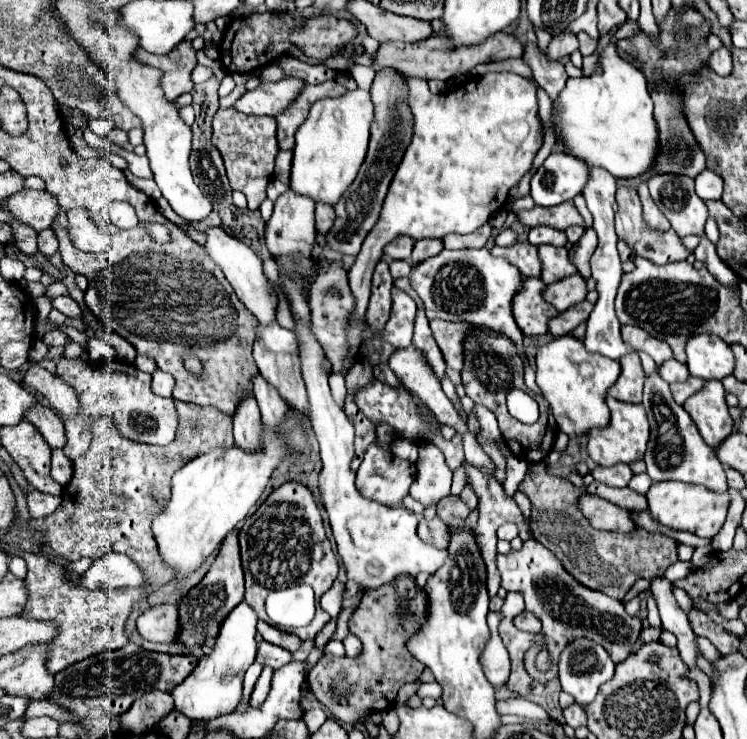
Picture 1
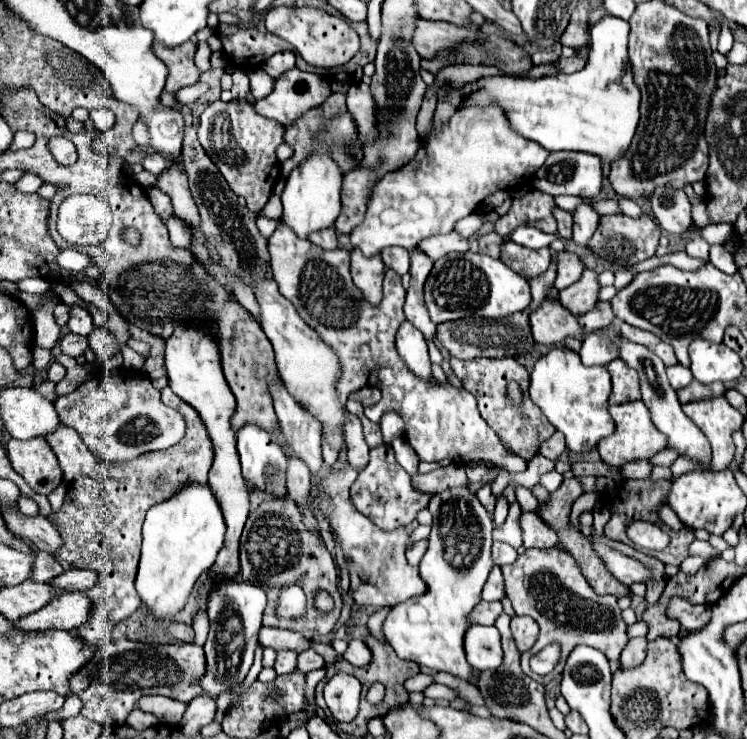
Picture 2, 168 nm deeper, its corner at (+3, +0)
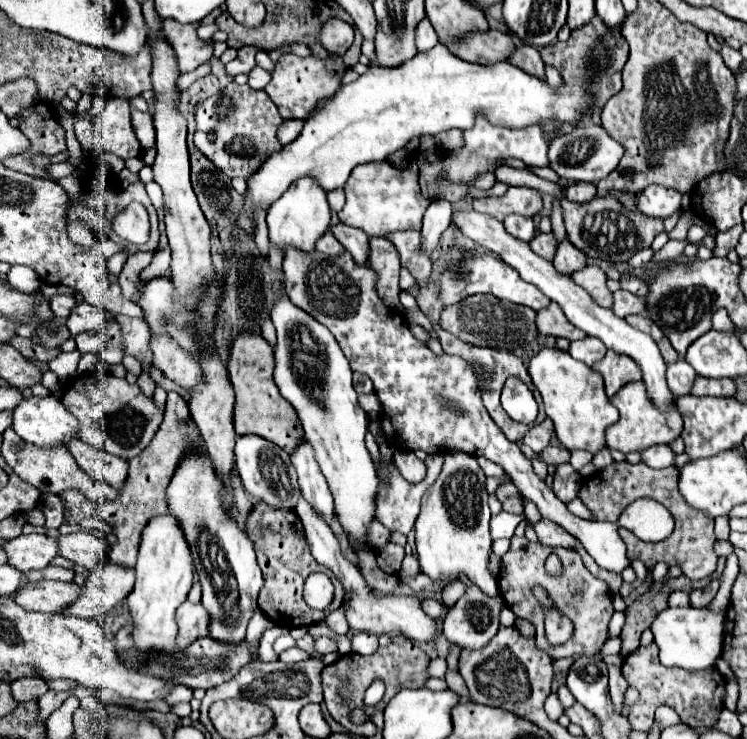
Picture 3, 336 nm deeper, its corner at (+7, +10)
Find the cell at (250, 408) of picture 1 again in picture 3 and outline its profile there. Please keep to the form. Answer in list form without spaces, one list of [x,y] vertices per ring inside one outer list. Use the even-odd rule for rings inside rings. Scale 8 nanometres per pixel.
[[[244,434],[236,440],[236,468],[240,472],[244,488],[258,500],[264,500],[276,508],[286,506],[294,510],[294,502],[298,500],[298,480],[296,470],[290,462],[290,456],[276,444],[268,442],[266,438],[260,438],[256,434]]]

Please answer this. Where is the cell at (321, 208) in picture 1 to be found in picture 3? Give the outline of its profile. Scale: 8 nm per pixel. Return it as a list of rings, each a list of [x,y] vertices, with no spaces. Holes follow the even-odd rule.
[[[328,230],[324,236],[318,238],[318,242],[316,242],[316,250],[322,250],[322,252],[326,252],[326,254],[334,254],[334,256],[338,256],[338,254],[344,252],[342,244],[334,238],[334,234],[332,234],[330,230]]]

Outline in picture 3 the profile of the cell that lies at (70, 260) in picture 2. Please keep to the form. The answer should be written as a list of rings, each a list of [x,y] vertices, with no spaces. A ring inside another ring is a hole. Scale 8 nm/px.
[[[70,222],[68,226],[68,236],[74,244],[78,246],[86,246],[86,248],[96,248],[96,238],[94,234],[90,234],[90,230],[86,226],[82,226],[80,222]]]

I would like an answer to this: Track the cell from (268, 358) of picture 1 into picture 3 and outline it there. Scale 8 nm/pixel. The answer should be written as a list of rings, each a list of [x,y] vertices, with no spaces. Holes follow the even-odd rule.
[[[304,438],[290,454],[290,460],[298,472],[302,496],[306,496],[306,500],[310,500],[310,504],[326,518],[326,522],[330,522],[334,512],[334,502],[332,502],[330,488],[326,484],[326,478],[320,472],[320,466],[316,462],[312,444]]]

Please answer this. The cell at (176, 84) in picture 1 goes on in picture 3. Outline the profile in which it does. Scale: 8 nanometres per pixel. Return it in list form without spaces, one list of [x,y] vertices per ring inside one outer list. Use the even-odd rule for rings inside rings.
[[[162,20],[162,36],[172,46],[180,74],[196,70],[200,64],[212,58],[212,44],[202,42],[196,36],[194,26],[182,26],[178,22]]]

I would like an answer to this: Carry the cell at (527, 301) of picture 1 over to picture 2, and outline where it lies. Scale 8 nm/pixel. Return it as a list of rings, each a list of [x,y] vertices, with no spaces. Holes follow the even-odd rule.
[[[544,300],[540,308],[530,316],[530,326],[532,326],[532,336],[538,344],[558,344],[564,342],[568,336],[576,340],[584,340],[582,328],[576,320],[574,314],[570,314],[566,308],[562,308],[558,302]]]

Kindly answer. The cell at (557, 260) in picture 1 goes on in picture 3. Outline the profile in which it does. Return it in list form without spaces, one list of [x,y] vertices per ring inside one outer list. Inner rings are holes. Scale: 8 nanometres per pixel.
[[[564,240],[558,246],[556,258],[554,258],[554,268],[560,274],[572,274],[576,270],[582,270],[586,266],[586,254],[580,252],[570,240]]]

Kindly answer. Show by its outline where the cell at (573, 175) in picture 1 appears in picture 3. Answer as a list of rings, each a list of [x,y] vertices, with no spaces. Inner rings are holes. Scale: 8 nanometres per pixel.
[[[586,124],[586,126],[580,126],[578,130],[572,130],[568,134],[554,138],[548,150],[548,160],[550,160],[548,166],[562,180],[568,180],[568,182],[594,182],[596,184],[618,166],[620,158],[622,158],[622,146],[614,142],[606,134],[606,130],[602,130],[602,126],[596,126],[596,124]]]

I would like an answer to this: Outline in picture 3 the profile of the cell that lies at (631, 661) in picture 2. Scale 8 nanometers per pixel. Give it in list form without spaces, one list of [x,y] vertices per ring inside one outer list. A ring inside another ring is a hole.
[[[612,664],[608,666],[608,672],[610,672],[610,696],[612,696],[612,702],[618,710],[622,710],[622,702],[624,702],[624,692],[628,688],[628,682],[626,678],[622,676],[622,664]]]

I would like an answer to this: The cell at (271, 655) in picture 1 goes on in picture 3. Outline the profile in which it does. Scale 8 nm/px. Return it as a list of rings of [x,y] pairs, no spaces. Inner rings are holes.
[[[298,646],[288,648],[288,650],[284,650],[284,652],[280,654],[280,660],[282,660],[282,662],[300,662],[300,660],[306,660],[306,658],[310,658],[310,654],[304,652],[304,650],[300,650]]]

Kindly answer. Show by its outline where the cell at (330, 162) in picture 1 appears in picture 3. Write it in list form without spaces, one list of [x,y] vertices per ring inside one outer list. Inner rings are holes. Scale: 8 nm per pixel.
[[[304,176],[296,182],[292,182],[290,188],[270,206],[266,222],[268,222],[268,230],[270,230],[270,240],[280,250],[284,250],[286,246],[314,250],[314,242],[330,226],[330,206],[328,206],[326,190],[322,190],[322,186],[310,176]]]

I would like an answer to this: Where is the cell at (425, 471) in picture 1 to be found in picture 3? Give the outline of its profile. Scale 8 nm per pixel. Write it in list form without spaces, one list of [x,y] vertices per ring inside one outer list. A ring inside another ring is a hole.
[[[288,246],[284,250],[282,272],[284,272],[286,294],[292,300],[292,304],[296,304],[304,312],[308,312],[314,320],[318,320],[320,324],[330,328],[330,332],[334,334],[336,342],[340,344],[344,356],[350,362],[352,371],[364,373],[372,380],[374,392],[382,404],[382,418],[380,418],[382,422],[380,424],[382,424],[382,430],[384,430],[390,446],[404,448],[404,450],[424,450],[428,454],[434,454],[434,452],[444,454],[444,452],[456,450],[456,452],[466,452],[472,456],[484,456],[484,458],[500,464],[508,472],[508,476],[512,478],[512,482],[520,490],[520,494],[524,498],[530,498],[538,506],[538,510],[544,518],[554,520],[568,534],[572,534],[576,540],[580,540],[582,546],[586,548],[586,552],[596,560],[596,564],[600,568],[620,574],[624,568],[630,566],[630,560],[626,554],[626,544],[618,536],[618,524],[586,522],[586,520],[574,516],[566,508],[566,504],[556,498],[552,488],[534,472],[530,460],[522,454],[520,446],[516,442],[510,442],[502,434],[502,430],[494,424],[494,420],[482,406],[478,378],[476,378],[474,368],[458,356],[448,356],[448,354],[434,356],[434,352],[428,346],[424,346],[420,340],[416,340],[412,336],[412,332],[408,330],[408,324],[404,324],[404,318],[398,316],[396,312],[392,314],[392,310],[378,296],[378,292],[376,292],[378,274],[372,268],[356,266],[348,252],[344,252],[340,256],[328,256],[328,254],[322,254],[316,250],[306,252],[306,250],[300,250],[300,248],[294,250],[294,246]]]

